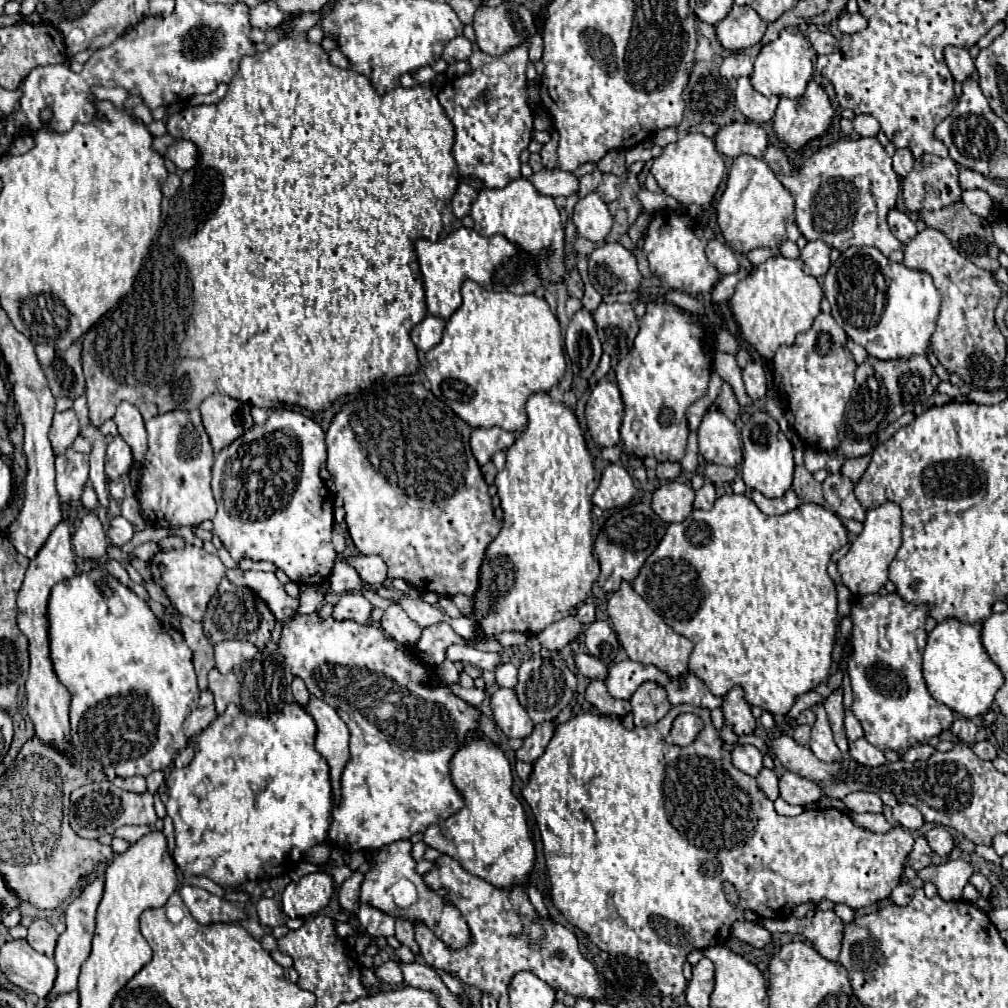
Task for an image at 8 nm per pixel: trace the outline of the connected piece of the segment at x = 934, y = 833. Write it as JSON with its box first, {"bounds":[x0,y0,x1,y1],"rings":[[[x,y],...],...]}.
{"bounds":[926,826,954,856],"rings":[[[934,826],[932,830],[928,830],[926,832],[926,840],[928,840],[930,848],[938,856],[948,856],[950,850],[954,848],[954,838],[952,838],[952,834],[944,826]]]}

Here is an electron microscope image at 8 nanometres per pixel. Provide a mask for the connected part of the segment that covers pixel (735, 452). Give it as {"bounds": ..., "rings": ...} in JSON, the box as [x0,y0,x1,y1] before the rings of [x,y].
{"bounds":[698,410,742,466],"rings":[[[720,410],[704,414],[698,428],[698,446],[704,460],[712,464],[736,466],[742,460],[736,426]]]}

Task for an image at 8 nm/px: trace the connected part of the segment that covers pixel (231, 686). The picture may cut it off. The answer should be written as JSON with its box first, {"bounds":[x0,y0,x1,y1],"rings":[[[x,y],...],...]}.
{"bounds":[208,668,240,714],"rings":[[[216,668],[210,670],[208,674],[208,690],[214,694],[214,702],[216,702],[216,712],[222,714],[222,710],[234,702],[238,704],[240,702],[240,682],[236,678],[234,672],[228,672],[228,674],[220,674]]]}

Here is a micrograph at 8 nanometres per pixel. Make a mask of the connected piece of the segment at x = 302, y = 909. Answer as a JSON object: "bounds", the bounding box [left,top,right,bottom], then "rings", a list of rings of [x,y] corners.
{"bounds":[282,872,334,918],"rings":[[[314,872],[304,876],[298,884],[288,884],[282,892],[282,910],[288,918],[298,914],[298,918],[306,918],[308,914],[314,914],[322,910],[328,902],[330,896],[334,894],[334,882],[326,872]]]}

